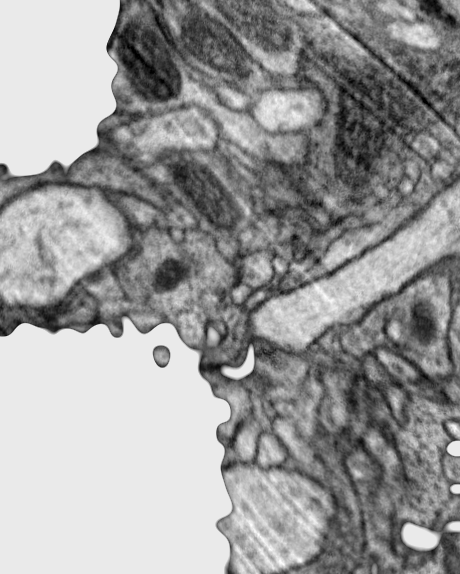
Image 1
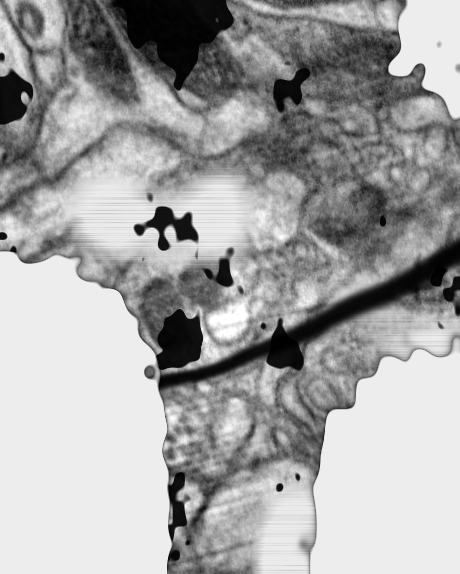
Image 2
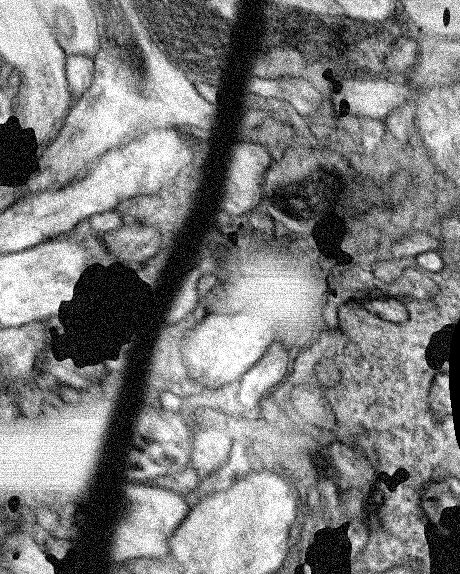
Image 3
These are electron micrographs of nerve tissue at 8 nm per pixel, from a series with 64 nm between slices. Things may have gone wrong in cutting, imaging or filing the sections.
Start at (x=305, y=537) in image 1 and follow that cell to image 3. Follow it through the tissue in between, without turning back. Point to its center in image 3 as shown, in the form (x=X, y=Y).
(x=234, y=540)

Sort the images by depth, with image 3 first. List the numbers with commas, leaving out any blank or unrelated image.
3, 2, 1

